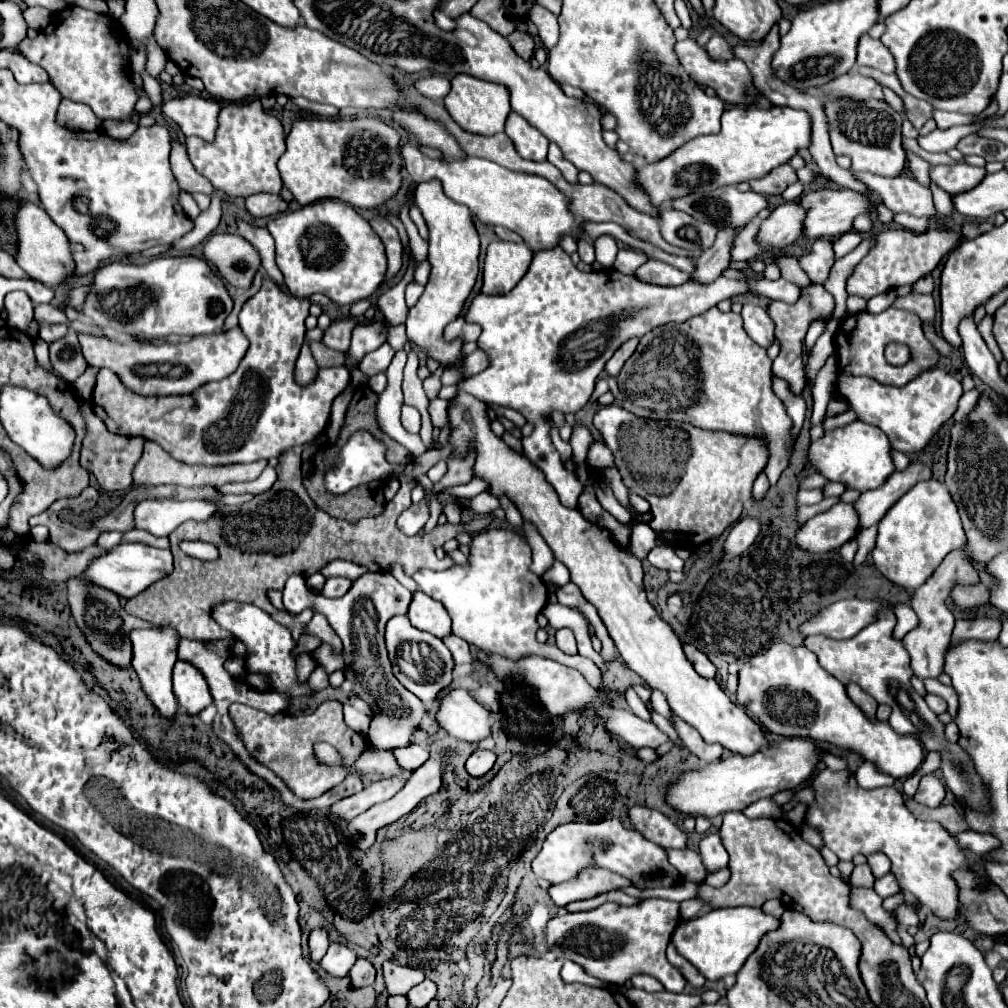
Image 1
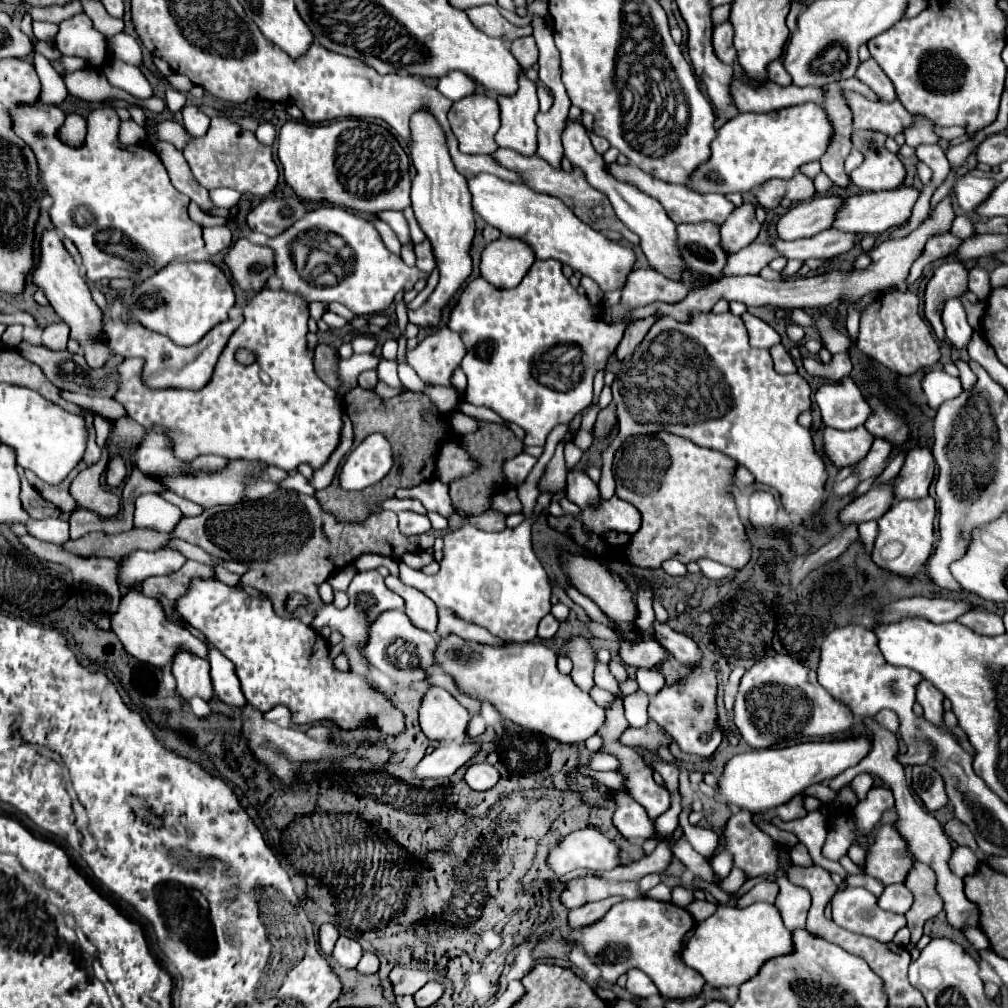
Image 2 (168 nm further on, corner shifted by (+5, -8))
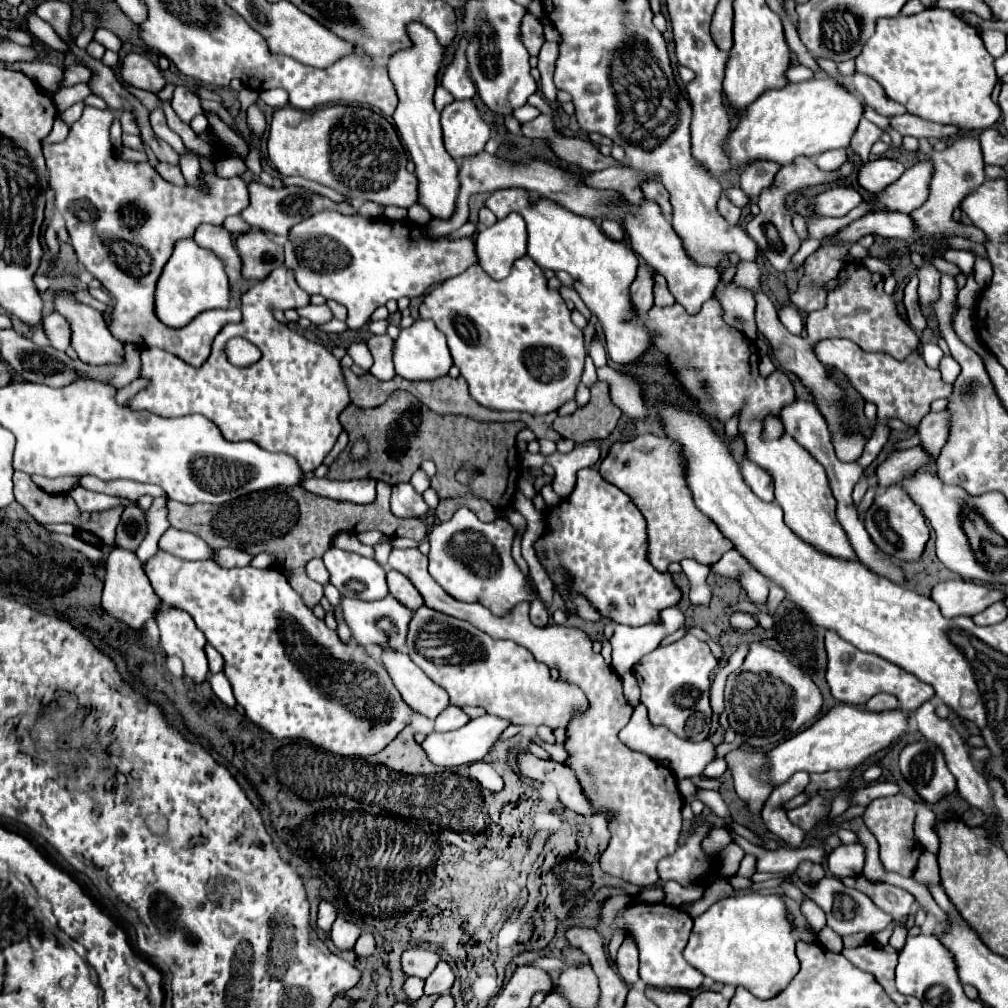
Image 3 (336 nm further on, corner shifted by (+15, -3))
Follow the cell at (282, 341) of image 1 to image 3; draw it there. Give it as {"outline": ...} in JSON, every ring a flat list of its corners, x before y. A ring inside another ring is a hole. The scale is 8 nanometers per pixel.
{"outline":[[278,267,264,281,254,283,242,295,242,321,222,327,212,343,212,353,202,367,194,369,180,361,176,355,170,355,162,349,142,349,140,377,148,379,148,385,132,399,128,399,126,405,134,411,144,409,160,417,182,417,200,413,222,431,224,439,244,441,250,439,250,427,268,425,260,421,248,421,250,409,254,413,254,389,284,389,288,387,286,379,304,379,304,383,320,383,322,391,338,391,338,397,348,397,340,363,336,363,332,352,320,343,308,341,286,325,276,323,274,319,274,309,298,309,308,305,308,301,310,295,298,287,292,273,284,267],[232,337,244,337,254,343,262,351,262,359,244,369,230,365,224,355,224,345],[278,381,282,383,278,385]]}

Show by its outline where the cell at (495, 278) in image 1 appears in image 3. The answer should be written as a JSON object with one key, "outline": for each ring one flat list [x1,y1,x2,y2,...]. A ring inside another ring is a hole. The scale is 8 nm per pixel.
{"outline":[[510,213,506,219,478,233,478,265,492,279,504,279,510,275,512,263,526,255,526,241,528,233,524,219,518,213]]}

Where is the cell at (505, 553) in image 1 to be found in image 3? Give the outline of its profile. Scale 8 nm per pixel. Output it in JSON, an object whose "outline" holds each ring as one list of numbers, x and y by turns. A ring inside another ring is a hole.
{"outline":[[460,507,450,521,438,523,430,529,428,571,454,599,480,603,488,607,492,615,506,615,512,607,536,599,536,591,510,555,514,533,512,525,500,517,492,523,484,523,468,507]]}

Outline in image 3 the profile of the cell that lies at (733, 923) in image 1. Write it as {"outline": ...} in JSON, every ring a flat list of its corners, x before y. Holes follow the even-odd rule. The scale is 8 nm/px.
{"outline":[[742,895,722,899,708,907,702,915,694,917,690,941,684,949,684,959,702,975,728,983,742,985,760,999,778,995,790,979,798,973,800,965,794,953,796,939,786,921,786,905,778,895]]}

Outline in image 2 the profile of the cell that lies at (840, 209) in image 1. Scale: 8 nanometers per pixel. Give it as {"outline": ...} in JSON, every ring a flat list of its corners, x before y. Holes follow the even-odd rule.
{"outline":[[902,186,890,192,864,192,858,196,850,196,844,200,844,206,838,212,838,220,834,222,834,228,858,234,880,234,892,228,900,228,910,220,918,196,920,190,914,186]]}

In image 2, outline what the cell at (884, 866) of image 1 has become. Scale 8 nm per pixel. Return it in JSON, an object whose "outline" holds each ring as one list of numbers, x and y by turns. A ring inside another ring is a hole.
{"outline":[[882,824,876,834,876,842,866,858,866,874,874,876,882,884,904,882,912,870,912,858,908,846,892,824]]}

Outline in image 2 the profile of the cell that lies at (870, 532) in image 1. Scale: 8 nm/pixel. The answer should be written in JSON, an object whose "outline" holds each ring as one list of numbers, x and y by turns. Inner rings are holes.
{"outline":[[874,520,862,522,862,524,860,524,860,542,866,546,868,552,872,550,874,538,876,538,876,522,874,522]]}

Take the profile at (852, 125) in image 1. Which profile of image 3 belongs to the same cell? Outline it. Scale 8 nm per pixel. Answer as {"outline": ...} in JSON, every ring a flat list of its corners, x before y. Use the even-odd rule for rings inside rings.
{"outline":[[874,159,858,167,858,183,870,193,882,191,904,173,904,165,896,159]]}

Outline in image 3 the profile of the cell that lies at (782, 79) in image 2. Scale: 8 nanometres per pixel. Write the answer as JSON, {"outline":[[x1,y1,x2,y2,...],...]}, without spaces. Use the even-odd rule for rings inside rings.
{"outline":[[791,65,786,71,785,77,788,83,797,83,814,78,815,73,803,65]]}

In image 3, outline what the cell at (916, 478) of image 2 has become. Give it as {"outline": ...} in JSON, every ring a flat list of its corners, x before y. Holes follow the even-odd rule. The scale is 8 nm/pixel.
{"outline":[[940,411,940,413,928,413,916,433,920,437,920,447,924,447,924,451,928,451,928,455,932,455,932,463,938,459,938,453,942,449,942,445,946,443,948,437,948,411]]}

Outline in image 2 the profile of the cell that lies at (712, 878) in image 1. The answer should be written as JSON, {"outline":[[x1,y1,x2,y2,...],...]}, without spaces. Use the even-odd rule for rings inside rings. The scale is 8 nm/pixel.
{"outline":[[734,868,734,870,730,872,730,876,724,878,724,882,720,884,720,888,726,890,726,892,736,892,736,890,742,888,742,884,744,884,746,880,748,880,748,878,746,878,746,872,740,872,738,868]]}

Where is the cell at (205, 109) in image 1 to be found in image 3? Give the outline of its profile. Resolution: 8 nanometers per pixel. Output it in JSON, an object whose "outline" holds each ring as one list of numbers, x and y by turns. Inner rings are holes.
{"outline":[[176,87,174,95,172,95,172,107,176,111,176,115,184,121,190,123,196,115,202,113,200,107,200,99,196,97,196,93,188,87]]}

